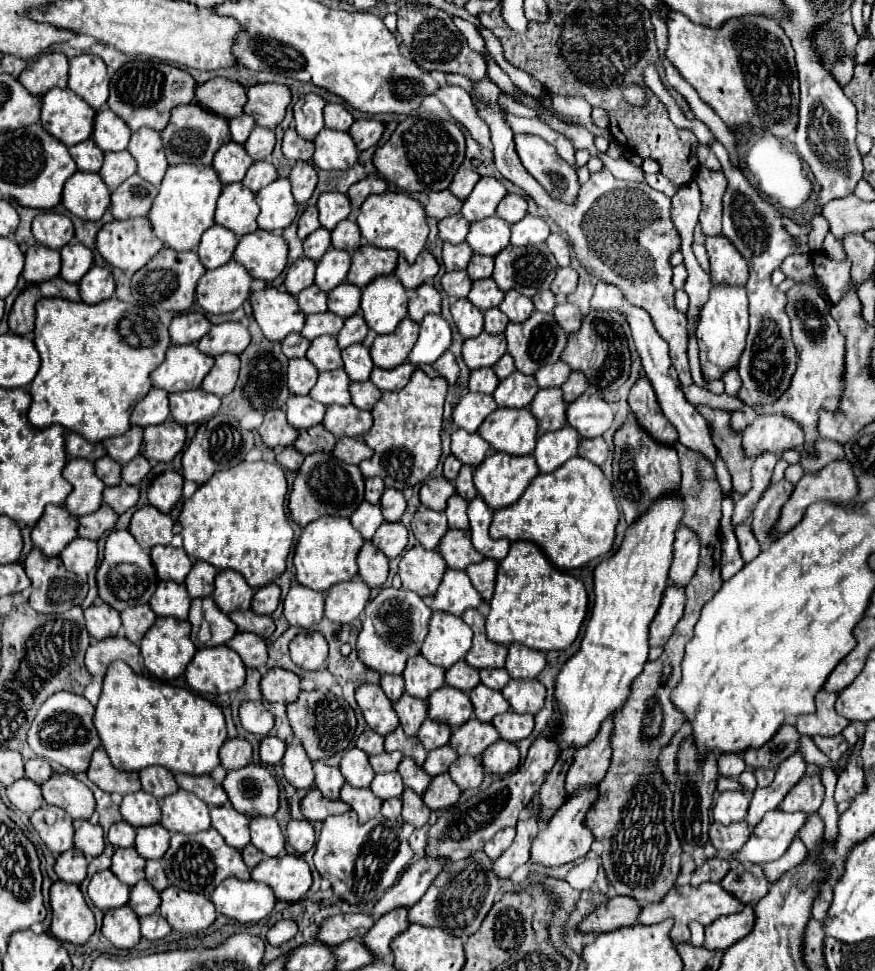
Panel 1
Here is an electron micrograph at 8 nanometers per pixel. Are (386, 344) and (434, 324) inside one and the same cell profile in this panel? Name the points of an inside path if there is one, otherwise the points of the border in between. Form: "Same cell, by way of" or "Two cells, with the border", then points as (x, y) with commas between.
Two cells, with the border (407, 362), (408, 355), (412, 352), (412, 349), (414, 348), (416, 341), (418, 340), (420, 324)

